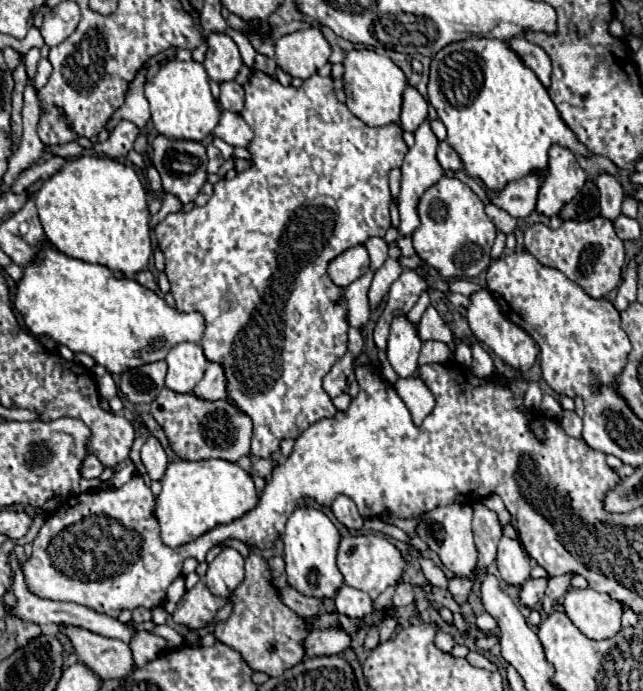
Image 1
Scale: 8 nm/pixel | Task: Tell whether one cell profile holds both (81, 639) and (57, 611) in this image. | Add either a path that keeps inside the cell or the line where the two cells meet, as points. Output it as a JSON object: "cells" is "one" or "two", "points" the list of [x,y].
{"cells":"two","points":[[59,625],[67,624],[85,628],[90,630],[90,632],[100,634],[100,636],[122,640],[122,642],[129,644]]}

